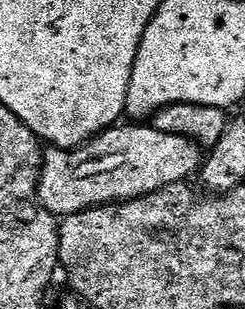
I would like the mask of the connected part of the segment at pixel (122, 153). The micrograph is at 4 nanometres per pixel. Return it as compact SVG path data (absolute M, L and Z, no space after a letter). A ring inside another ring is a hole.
M118 124L109 127L96 138L78 146L76 150L49 148L41 159L41 179L37 185L37 200L47 212L57 215L58 219L89 210L92 206L108 206L110 202L129 202L132 198L147 196L167 184L183 182L200 171L203 150L198 143L184 138L182 134L159 132L151 124Z

